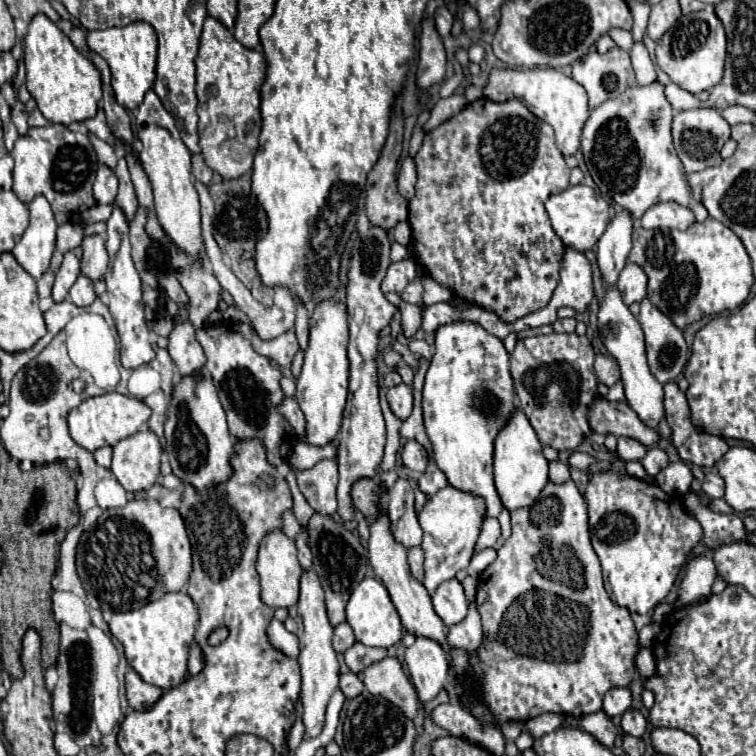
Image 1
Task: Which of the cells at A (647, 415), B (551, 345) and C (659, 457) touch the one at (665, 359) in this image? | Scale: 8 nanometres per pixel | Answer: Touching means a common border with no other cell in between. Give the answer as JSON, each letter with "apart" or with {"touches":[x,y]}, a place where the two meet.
{"A":{"touches":[645,353]},"B":"apart","C":"apart"}

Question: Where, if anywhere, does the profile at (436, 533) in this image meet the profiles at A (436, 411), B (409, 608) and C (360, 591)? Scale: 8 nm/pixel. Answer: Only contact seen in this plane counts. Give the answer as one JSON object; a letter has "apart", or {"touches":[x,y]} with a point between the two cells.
{"A":{"touches":[472,493]},"B":{"touches":[425,588]},"C":"apart"}

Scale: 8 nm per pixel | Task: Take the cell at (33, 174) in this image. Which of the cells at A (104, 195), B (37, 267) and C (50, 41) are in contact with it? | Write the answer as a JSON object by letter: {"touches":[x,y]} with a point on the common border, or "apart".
{"A":{"touches":[93,184]},"B":{"touches":[49,203]},"C":{"touches":[60,123]}}

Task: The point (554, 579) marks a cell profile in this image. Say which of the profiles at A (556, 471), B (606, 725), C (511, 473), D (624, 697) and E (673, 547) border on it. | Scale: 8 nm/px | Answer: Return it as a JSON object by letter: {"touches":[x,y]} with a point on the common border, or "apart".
{"A":{"touches":[558,483]},"B":{"touches":[591,713]},"C":{"touches":[532,501]},"D":{"touches":[607,691]},"E":{"touches":[599,559]}}

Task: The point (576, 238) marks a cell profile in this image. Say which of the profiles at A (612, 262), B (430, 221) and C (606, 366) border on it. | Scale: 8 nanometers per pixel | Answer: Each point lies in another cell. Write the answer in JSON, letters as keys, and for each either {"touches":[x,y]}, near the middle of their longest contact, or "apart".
{"A":{"touches":[605,228]},"B":{"touches":[549,216]},"C":"apart"}

